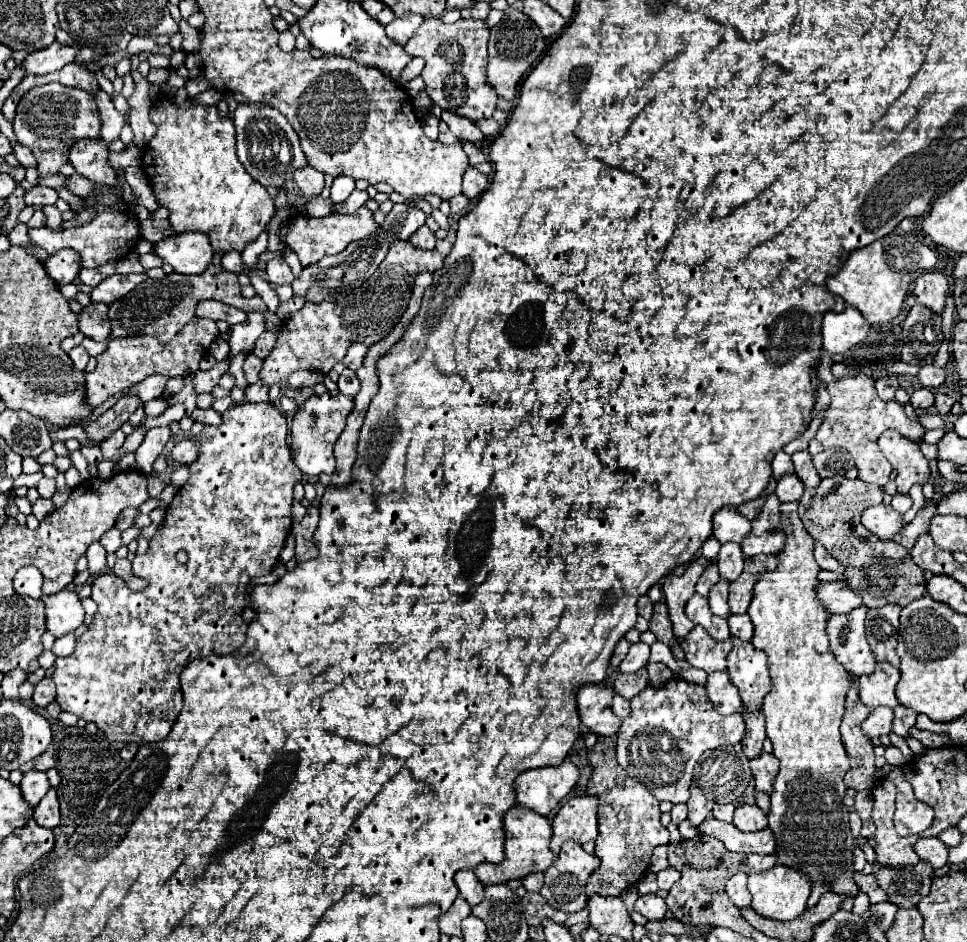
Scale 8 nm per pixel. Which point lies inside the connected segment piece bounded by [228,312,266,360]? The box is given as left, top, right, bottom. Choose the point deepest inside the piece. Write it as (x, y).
(242, 338)

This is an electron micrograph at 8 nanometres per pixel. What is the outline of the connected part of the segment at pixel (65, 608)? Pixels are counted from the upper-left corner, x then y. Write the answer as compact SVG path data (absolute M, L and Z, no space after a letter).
M62 590L52 596L42 596L46 604L46 626L56 638L74 632L84 622L84 608L74 590Z

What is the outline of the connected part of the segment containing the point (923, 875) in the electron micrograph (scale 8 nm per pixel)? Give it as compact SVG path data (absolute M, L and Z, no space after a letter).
M920 860L916 866L878 868L876 878L880 882L880 888L888 892L892 904L898 908L914 908L920 898L930 892L934 868L928 862Z

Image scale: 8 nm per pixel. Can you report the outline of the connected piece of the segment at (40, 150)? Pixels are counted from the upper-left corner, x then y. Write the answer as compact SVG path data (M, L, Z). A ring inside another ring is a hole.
M58 82L52 84L44 84L44 86L36 86L32 90L28 90L16 108L16 118L14 118L14 132L20 144L28 146L32 150L32 154L38 160L38 174L58 174L58 168L64 166L68 162L68 150L70 146L80 140L80 138L100 138L100 116L98 116L98 106L92 94L78 90L78 88L70 88Z

